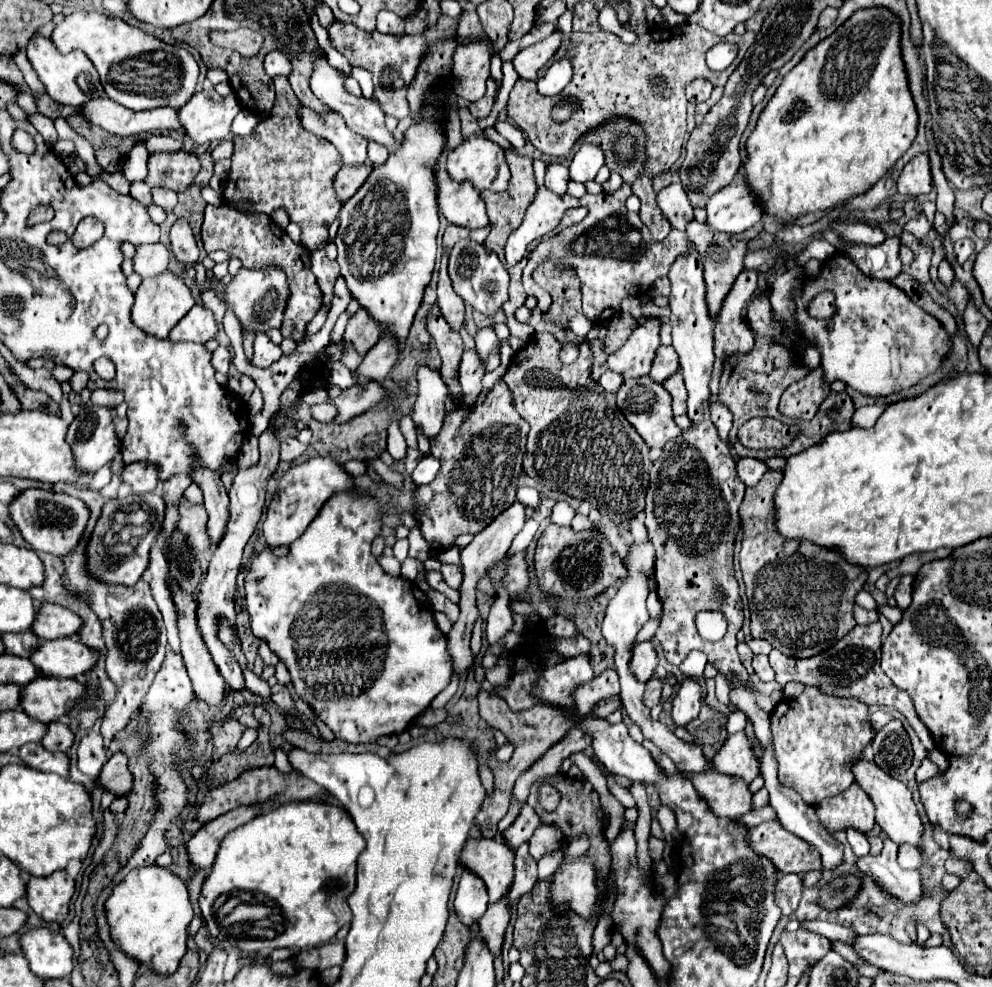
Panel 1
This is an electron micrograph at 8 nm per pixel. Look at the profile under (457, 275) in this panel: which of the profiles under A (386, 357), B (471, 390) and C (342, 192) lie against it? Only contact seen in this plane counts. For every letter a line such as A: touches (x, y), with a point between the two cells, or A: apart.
A: apart
B: apart
C: apart

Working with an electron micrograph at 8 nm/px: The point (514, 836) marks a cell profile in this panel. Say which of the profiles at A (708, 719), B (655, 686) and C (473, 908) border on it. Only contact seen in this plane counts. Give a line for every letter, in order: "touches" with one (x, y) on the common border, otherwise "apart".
A: apart
B: apart
C: apart

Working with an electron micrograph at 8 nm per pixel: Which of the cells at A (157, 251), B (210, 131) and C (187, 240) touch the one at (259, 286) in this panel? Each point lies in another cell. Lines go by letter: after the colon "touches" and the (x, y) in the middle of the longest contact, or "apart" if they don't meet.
A: apart
B: apart
C: apart

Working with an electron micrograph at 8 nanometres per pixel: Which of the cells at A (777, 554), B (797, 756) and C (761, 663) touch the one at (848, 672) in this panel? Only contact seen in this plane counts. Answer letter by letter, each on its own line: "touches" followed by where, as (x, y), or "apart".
A: touches (814, 655)
B: touches (837, 695)
C: touches (771, 667)

